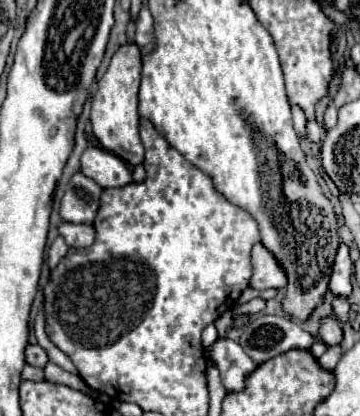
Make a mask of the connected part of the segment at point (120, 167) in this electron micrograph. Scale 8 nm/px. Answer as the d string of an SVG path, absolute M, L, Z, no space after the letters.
M98 146L86 148L80 162L82 162L82 172L88 178L96 180L102 188L118 188L132 182L132 174L126 162L104 148Z

